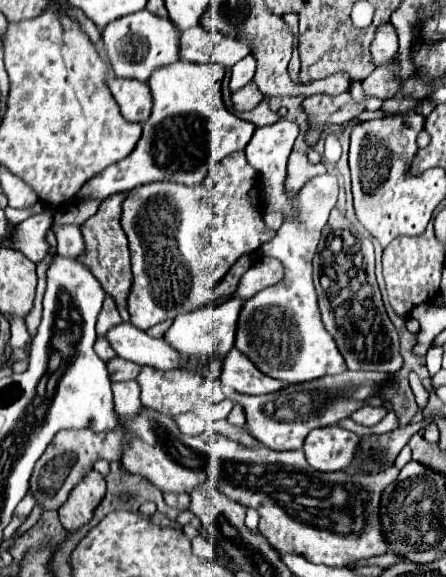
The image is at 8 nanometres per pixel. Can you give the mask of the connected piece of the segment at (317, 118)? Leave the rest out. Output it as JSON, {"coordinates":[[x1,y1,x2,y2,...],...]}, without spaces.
{"coordinates":[[346,90,340,96,310,96,304,100,302,110,310,120,310,130,306,133,305,140,310,147,314,147,326,124,346,124,364,112,364,104,354,102,350,90]]}

